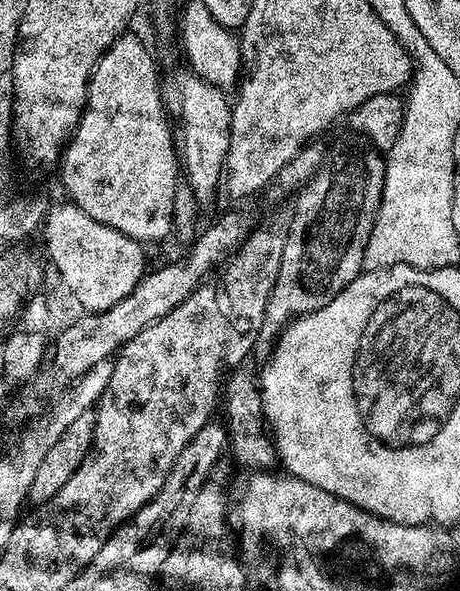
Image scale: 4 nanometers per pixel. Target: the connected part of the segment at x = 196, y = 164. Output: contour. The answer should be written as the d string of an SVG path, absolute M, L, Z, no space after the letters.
M193 72L178 74L174 78L174 91L168 94L168 110L176 123L176 150L180 155L180 170L184 181L192 184L192 192L200 204L206 204L214 198L214 193L219 193L224 182L226 169L226 153L230 139L230 107L227 95L223 91L208 84L203 78Z

